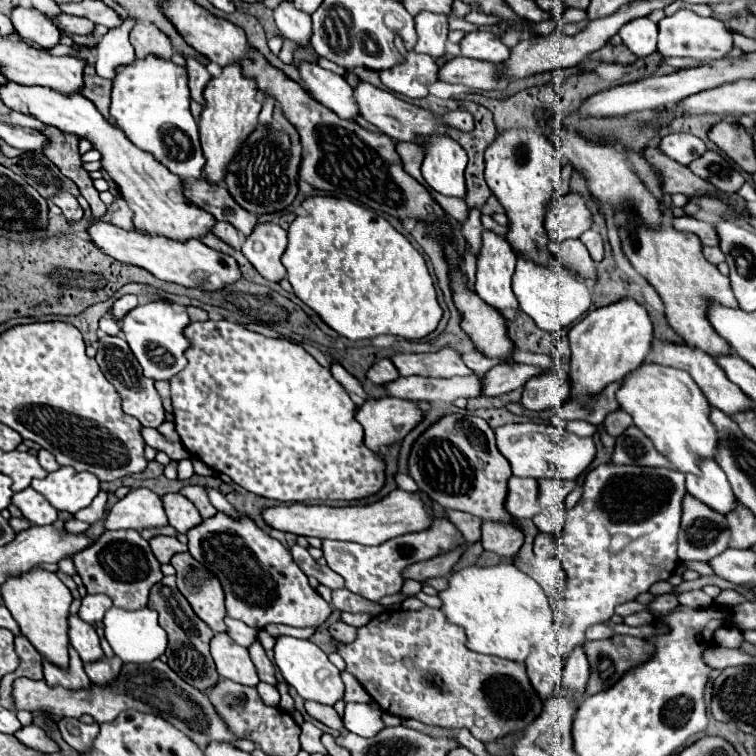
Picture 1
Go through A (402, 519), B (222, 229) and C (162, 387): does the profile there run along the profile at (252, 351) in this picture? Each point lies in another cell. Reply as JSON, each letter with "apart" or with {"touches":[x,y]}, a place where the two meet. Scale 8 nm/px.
{"A":{"touches":[303,502]},"B":"apart","C":{"touches":[170,397]}}

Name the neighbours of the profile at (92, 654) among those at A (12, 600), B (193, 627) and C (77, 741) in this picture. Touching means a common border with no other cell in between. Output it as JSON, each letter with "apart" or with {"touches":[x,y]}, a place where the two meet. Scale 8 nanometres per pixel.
{"A":{"touches":[68,631]},"B":"apart","C":"apart"}

